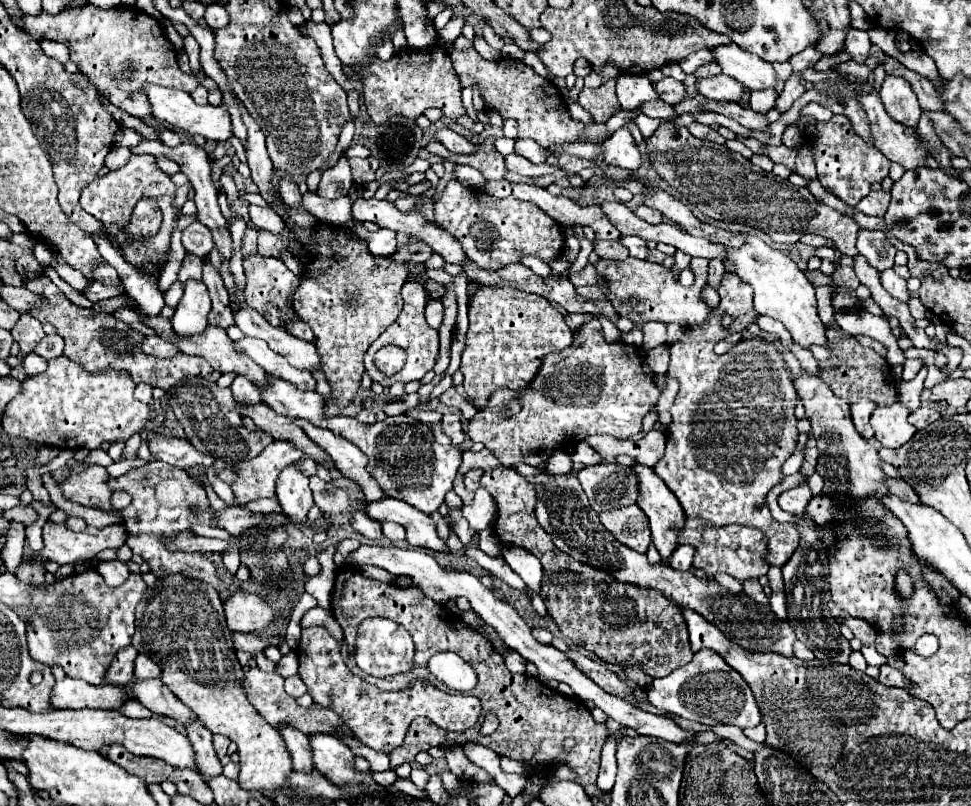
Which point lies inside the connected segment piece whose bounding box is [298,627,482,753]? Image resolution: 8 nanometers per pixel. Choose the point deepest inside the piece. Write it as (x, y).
(380, 719)

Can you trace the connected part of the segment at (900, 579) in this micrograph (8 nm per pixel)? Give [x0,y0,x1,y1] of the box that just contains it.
[896,571,912,597]

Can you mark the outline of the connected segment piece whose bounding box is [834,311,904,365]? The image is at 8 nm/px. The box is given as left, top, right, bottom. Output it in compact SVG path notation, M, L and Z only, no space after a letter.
M858 311L858 313L836 313L838 317L836 323L850 335L867 335L876 341L880 341L886 349L888 349L888 355L886 355L886 361L890 365L896 365L896 363L904 363L904 353L898 346L898 339L892 335L890 331L890 325L888 325L888 319L886 317L876 317L876 315L870 315L868 311Z

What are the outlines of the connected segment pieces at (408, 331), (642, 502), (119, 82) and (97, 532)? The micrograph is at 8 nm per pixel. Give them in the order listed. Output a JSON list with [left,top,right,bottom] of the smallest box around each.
[[364,281,438,387],[632,463,686,561],[24,5,198,117],[38,523,130,565]]

